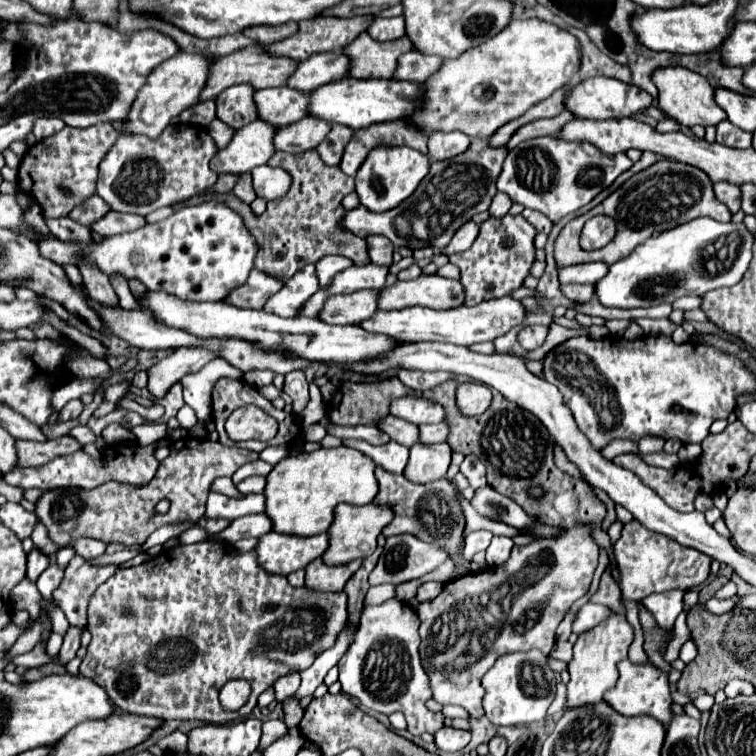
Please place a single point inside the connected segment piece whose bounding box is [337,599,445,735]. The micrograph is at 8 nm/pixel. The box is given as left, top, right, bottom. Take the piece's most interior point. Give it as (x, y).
(382, 669)

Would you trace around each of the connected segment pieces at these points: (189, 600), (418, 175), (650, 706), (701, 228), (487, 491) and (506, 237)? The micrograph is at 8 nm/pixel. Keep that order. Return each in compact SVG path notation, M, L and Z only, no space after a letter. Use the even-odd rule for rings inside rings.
M207 539L207 541L195 543L195 545L177 545L173 549L161 551L161 555L157 555L151 561L145 561L137 567L129 567L129 569L119 567L119 571L113 577L109 577L103 585L99 585L95 589L95 593L91 595L89 607L87 607L87 615L89 615L87 629L93 635L93 639L87 647L87 655L81 663L81 675L95 681L95 683L99 683L99 687L103 687L107 691L111 703L115 703L119 709L123 709L127 713L149 715L149 717L169 715L169 717L157 717L157 719L197 719L197 721L205 721L205 723L231 723L231 721L249 717L253 707L257 705L257 697L265 689L269 689L281 675L287 675L291 671L307 669L319 653L333 647L339 633L347 625L347 617L349 617L349 613L347 613L347 595L343 591L341 593L315 591L315 589L309 589L309 587L297 587L295 589L295 587L289 585L285 575L275 575L275 573L263 571L263 567L257 561L257 551L233 555L231 547L223 541L217 541L217 539ZM241 597L251 597L255 601L253 617L249 617L241 611L241 605L239 605ZM231 679L245 679L245 681L251 683L251 697L239 711L225 711L219 703L219 689Z
M377 147L367 155L363 167L355 175L355 193L359 195L361 205L369 211L381 213L397 207L403 199L407 199L419 185L419 181L429 173L429 157L421 155L411 147Z
M629 659L619 661L617 669L619 669L617 685L613 689L609 689L603 699L607 703L611 703L611 707L615 707L615 711L619 711L621 715L655 715L655 719L659 719L661 723L665 723L665 725L671 723L673 699L671 699L671 691L669 691L667 671L655 667L651 661L631 663Z
M699 217L695 221L683 223L675 229L663 231L661 235L647 239L645 243L641 243L633 251L633 255L613 263L609 267L609 273L595 283L595 297L605 307L635 309L635 307L641 307L641 305L651 305L653 307L653 305L659 305L659 303L673 303L675 299L679 299L683 295L703 295L703 293L707 293L711 289L717 289L717 287L731 287L731 285L739 283L743 273L747 271L747 267L751 263L751 247L753 247L753 235L747 231L747 227L743 223L715 223L715 219ZM703 249L707 249L711 261L725 261L721 273L717 273L717 275L707 273L707 269L703 265L703 257L701 257ZM643 287L649 287L651 293L647 295L643 291Z
M489 485L475 491L475 497L473 497L471 505L481 515L485 515L489 519L495 519L495 521L503 521L503 523L507 523L511 527L517 527L517 529L523 529L531 523L537 523L533 517L525 515L523 509L513 499L507 499L505 495L497 493Z
M507 213L503 217L489 217L481 223L479 235L471 249L449 257L449 263L461 269L459 281L465 291L465 305L477 305L493 297L505 297L523 285L523 279L529 275L529 269L535 261L535 233L535 227L529 225L523 215Z

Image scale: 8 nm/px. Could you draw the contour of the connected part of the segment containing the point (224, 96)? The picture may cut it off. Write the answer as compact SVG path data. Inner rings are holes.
M233 85L227 91L223 91L215 103L217 103L217 119L221 119L231 129L241 129L247 123L255 121L255 107L251 107L251 87L247 85Z

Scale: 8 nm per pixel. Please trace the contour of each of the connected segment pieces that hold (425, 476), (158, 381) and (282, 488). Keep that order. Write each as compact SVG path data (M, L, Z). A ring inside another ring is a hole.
M415 443L411 447L409 463L405 467L405 477L415 483L429 483L443 479L451 463L451 447L447 443L423 445Z
M173 351L171 355L167 355L165 359L147 369L149 393L155 399L163 399L173 383L181 381L189 373L197 373L211 359L215 359L215 355L207 355L207 351Z
M331 447L311 453L291 455L277 463L267 475L267 509L273 521L273 531L287 535L317 535L325 533L333 523L333 513L339 503L365 505L371 503L379 491L375 479L375 461L357 449Z

